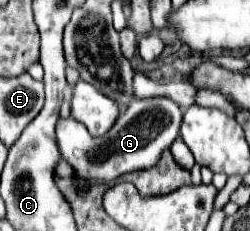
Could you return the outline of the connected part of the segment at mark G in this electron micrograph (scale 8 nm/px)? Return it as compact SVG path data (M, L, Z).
M144 98L132 100L104 138L92 138L84 124L72 118L59 118L56 136L62 158L76 170L80 178L98 184L110 184L126 172L154 166L160 160L162 152L168 150L180 136L180 120L182 110L170 98Z

